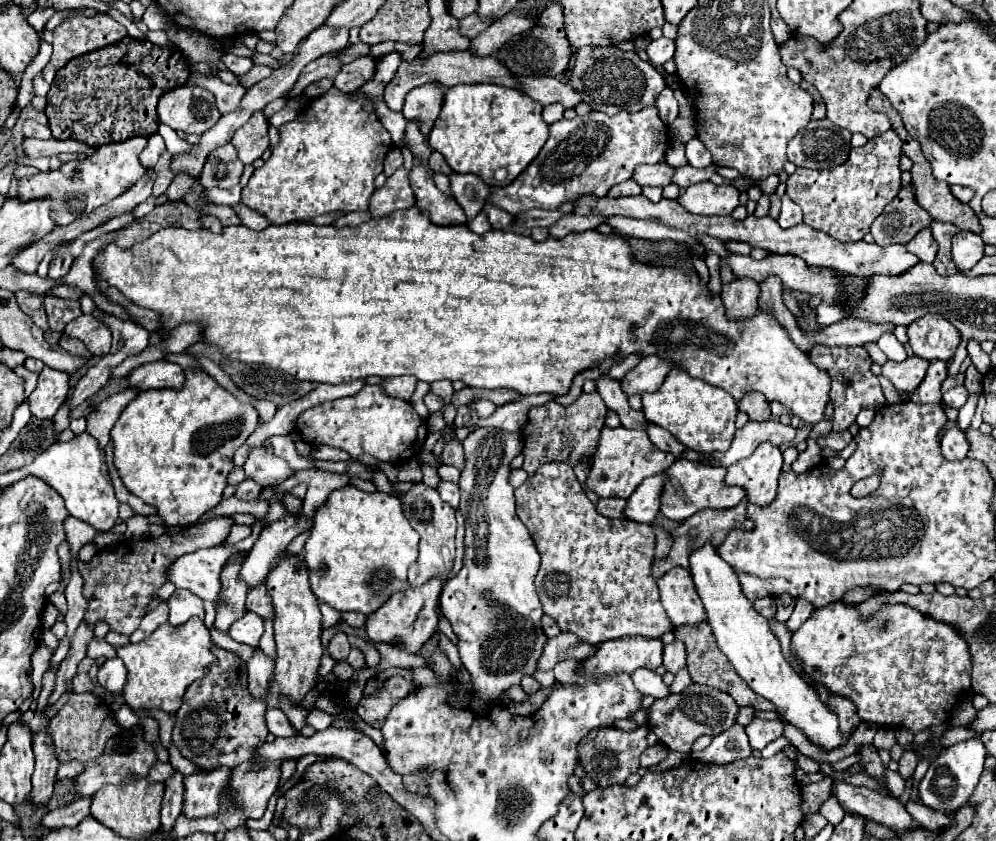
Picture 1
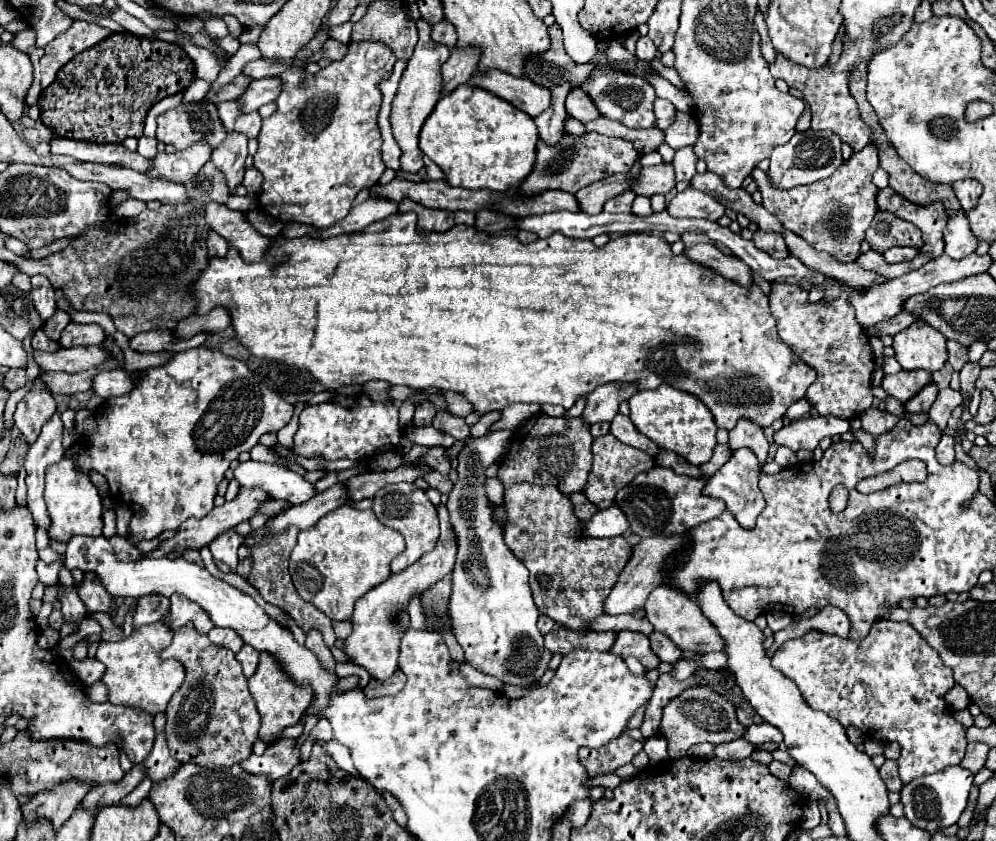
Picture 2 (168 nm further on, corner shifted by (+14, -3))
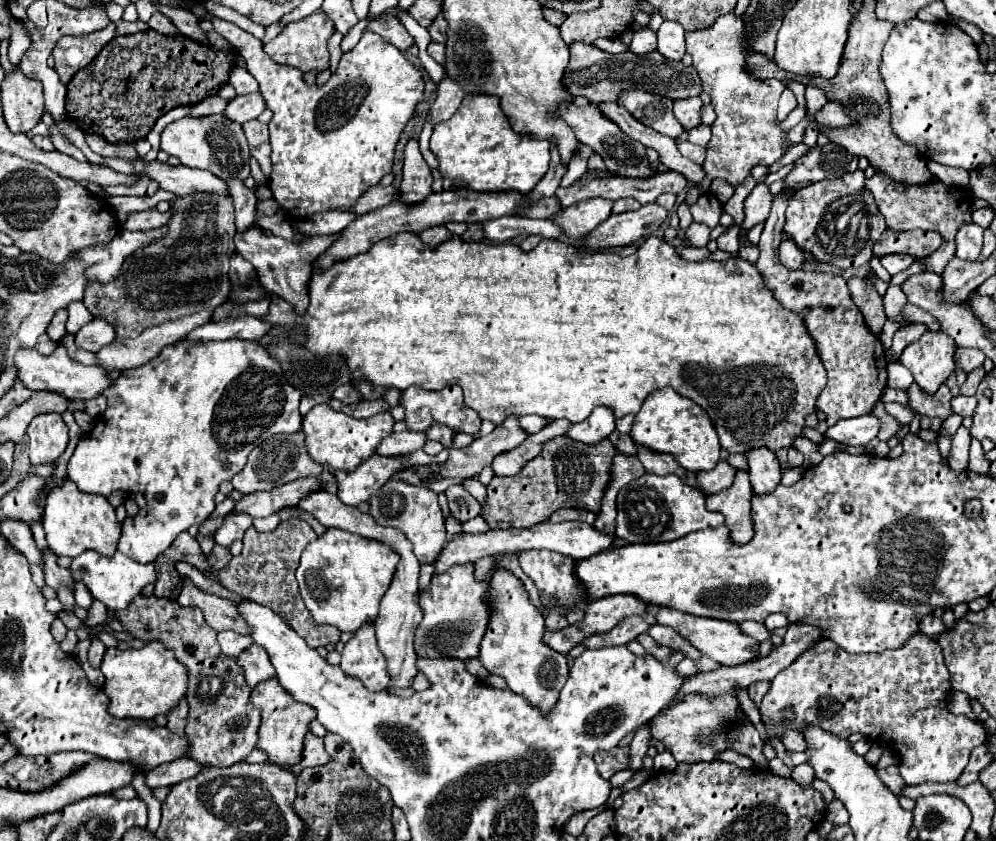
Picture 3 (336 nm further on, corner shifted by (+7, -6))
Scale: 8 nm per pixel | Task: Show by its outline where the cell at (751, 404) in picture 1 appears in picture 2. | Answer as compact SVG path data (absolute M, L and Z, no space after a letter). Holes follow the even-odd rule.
M742 419L738 421L738 425L730 431L730 441L728 441L728 447L732 451L736 449L742 449L742 447L748 447L760 461L760 467L766 463L766 457L768 457L768 439L764 437L762 429L758 429L758 425Z

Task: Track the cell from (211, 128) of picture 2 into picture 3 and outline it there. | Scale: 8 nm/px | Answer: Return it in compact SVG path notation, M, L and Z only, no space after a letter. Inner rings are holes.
M223 114L203 116L203 118L181 118L171 122L161 134L161 150L173 154L181 160L183 166L209 170L211 174L227 180L239 178L245 180L249 176L249 148L245 134L237 122L225 120Z

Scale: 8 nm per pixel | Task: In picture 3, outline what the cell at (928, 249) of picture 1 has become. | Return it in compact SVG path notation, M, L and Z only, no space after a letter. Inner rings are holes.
M889 254L889 256L883 256L883 258L881 258L881 264L885 266L885 270L887 270L891 276L907 270L913 262L915 262L915 258L913 258L913 256L905 256L905 254Z

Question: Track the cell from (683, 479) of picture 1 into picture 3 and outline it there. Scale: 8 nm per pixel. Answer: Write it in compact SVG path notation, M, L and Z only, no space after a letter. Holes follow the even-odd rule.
M643 474L621 488L617 496L617 536L627 542L671 542L703 528L717 528L723 522L725 516L705 508L705 494L699 488L689 488L673 474Z

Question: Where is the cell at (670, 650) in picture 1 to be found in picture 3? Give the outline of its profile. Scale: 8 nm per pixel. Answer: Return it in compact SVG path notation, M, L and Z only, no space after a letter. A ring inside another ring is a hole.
M653 624L647 634L649 634L657 644L669 646L669 648L677 650L677 652L681 652L685 658L691 658L691 660L699 660L699 658L701 658L701 654L699 654L689 642L685 642L685 640L683 640L673 628L669 628L669 626Z

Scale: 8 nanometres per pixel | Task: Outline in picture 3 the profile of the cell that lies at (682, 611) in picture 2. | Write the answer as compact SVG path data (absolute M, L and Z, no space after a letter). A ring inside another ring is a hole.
M657 608L655 618L661 626L671 626L673 630L677 630L703 656L709 656L723 666L745 664L749 660L755 660L755 656L759 652L759 642L745 636L735 622L725 622L725 620L715 620L715 618L697 618L697 616L689 616L685 612L677 612L675 608Z

